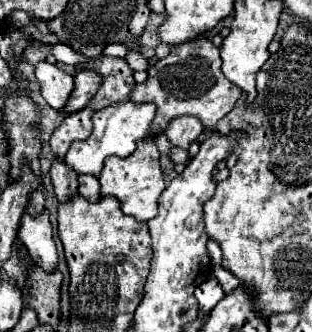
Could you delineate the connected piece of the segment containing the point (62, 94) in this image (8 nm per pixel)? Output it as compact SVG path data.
M39 62L35 76L47 104L55 110L63 110L73 92L73 78L49 62Z

